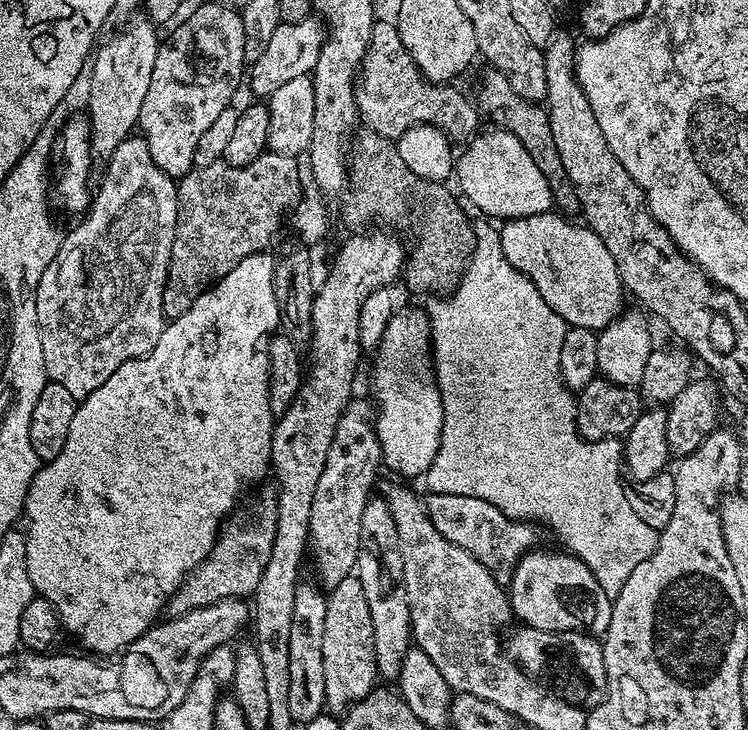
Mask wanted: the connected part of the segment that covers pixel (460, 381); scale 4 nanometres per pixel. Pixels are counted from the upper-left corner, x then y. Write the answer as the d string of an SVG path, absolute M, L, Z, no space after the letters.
M479 223L475 225L474 229L476 248L472 251L468 266L460 276L459 284L452 289L450 295L441 299L444 300L441 304L433 306L432 320L430 319L430 344L434 349L434 375L436 384L440 387L444 421L442 422L442 438L438 446L438 454L426 473L429 489L442 494L482 498L486 502L498 506L498 510L502 510L514 520L525 522L541 520L542 523L549 524L558 535L568 539L569 546L573 548L569 549L574 553L576 559L581 560L594 574L594 578L602 586L604 593L610 598L615 598L622 590L626 578L630 578L634 566L646 562L646 558L650 558L656 553L657 529L646 526L646 522L642 522L642 518L638 518L638 514L634 514L634 510L630 510L625 485L623 483L620 485L620 472L622 476L621 441L589 442L581 438L580 432L576 428L576 396L560 377L562 342L566 338L570 325L544 301L542 294L538 294L530 277L519 272L514 266L510 266L510 262L502 254L499 231L495 227L492 229L488 224Z

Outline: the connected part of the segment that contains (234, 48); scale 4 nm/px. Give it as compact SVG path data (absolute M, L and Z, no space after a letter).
M200 4L169 34L168 41L160 44L154 58L154 74L150 74L150 87L146 89L146 98L142 102L138 128L146 146L150 146L150 158L154 158L166 175L179 178L192 171L202 134L213 125L218 114L233 103L232 95L240 84L243 72L245 75L244 31L242 18L235 7Z

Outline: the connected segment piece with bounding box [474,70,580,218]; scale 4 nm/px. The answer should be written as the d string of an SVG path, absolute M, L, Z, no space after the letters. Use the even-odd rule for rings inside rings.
M488 70L480 80L481 88L474 95L474 104L481 113L484 112L493 120L495 127L515 134L526 146L530 158L534 158L534 166L542 170L552 191L552 203L565 217L572 218L580 212L580 199L566 174L566 166L562 166L562 158L558 154L558 146L554 146L554 134L550 130L550 118L547 107L514 94L510 82L502 73Z

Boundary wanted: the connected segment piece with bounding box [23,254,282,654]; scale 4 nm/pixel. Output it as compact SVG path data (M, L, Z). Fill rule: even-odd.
M268 254L247 256L238 262L238 266L234 266L234 270L230 270L230 274L223 276L217 284L201 294L190 310L186 310L186 314L177 320L168 320L154 350L118 366L118 370L114 370L114 374L110 374L110 378L106 378L106 382L102 382L94 394L77 403L74 422L70 422L70 434L66 434L66 446L62 446L62 454L47 461L30 482L23 511L26 520L27 516L29 520L26 527L26 570L30 574L33 589L54 606L61 629L65 633L68 631L84 647L81 649L85 653L119 653L157 623L159 616L156 615L165 611L168 601L179 590L180 583L210 554L228 513L237 507L238 501L255 480L269 475L274 417L268 397L268 335L275 328L277 331L282 320L278 302L275 301L273 267L273 257L268 257Z

